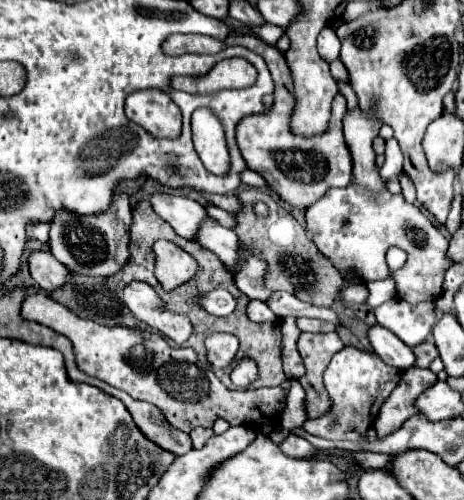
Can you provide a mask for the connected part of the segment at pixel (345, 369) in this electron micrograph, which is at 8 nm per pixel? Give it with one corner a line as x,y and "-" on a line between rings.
343,348
337,352
329,364
329,370
325,370
325,388
329,392
329,398
333,398
333,410
325,414
325,418
305,420
303,430
321,436
327,440
353,440
353,442
365,442
365,432
373,426
385,398
391,394
391,390
397,386
401,376
401,370
393,370
377,358
373,352
361,352
357,348

